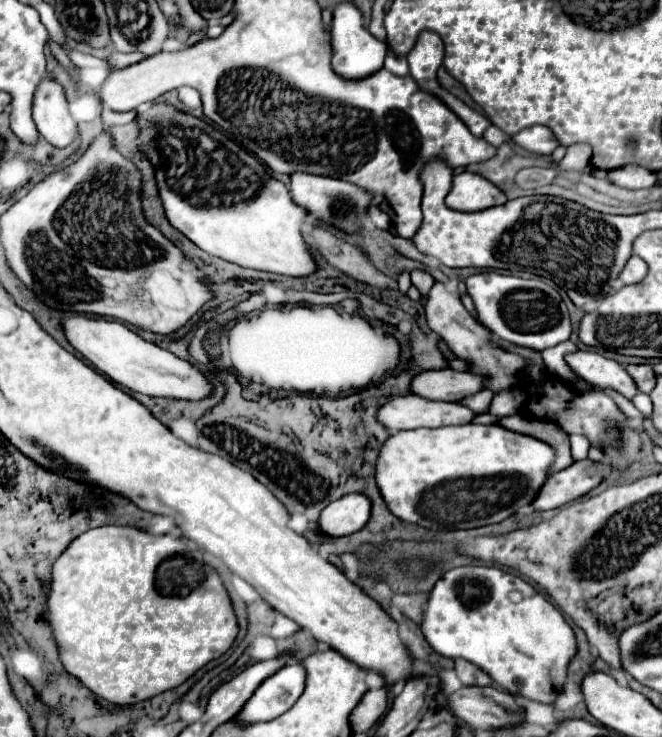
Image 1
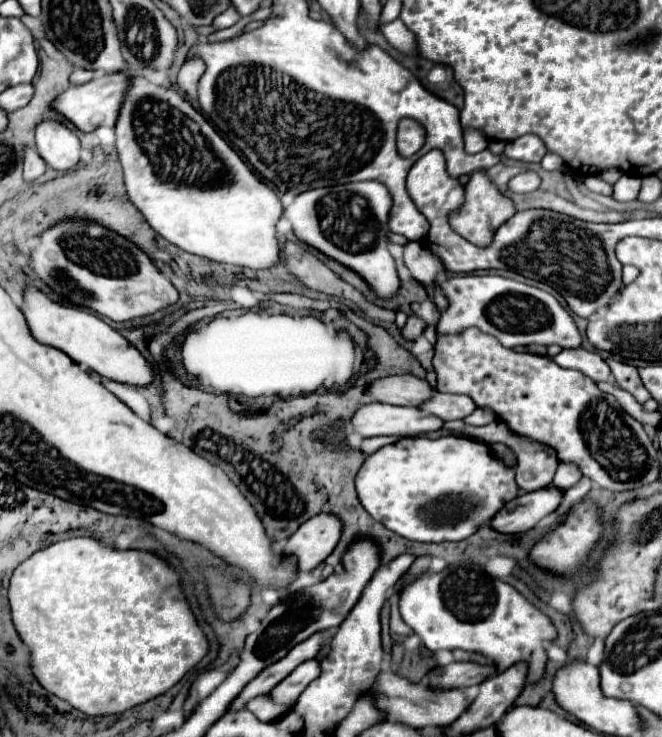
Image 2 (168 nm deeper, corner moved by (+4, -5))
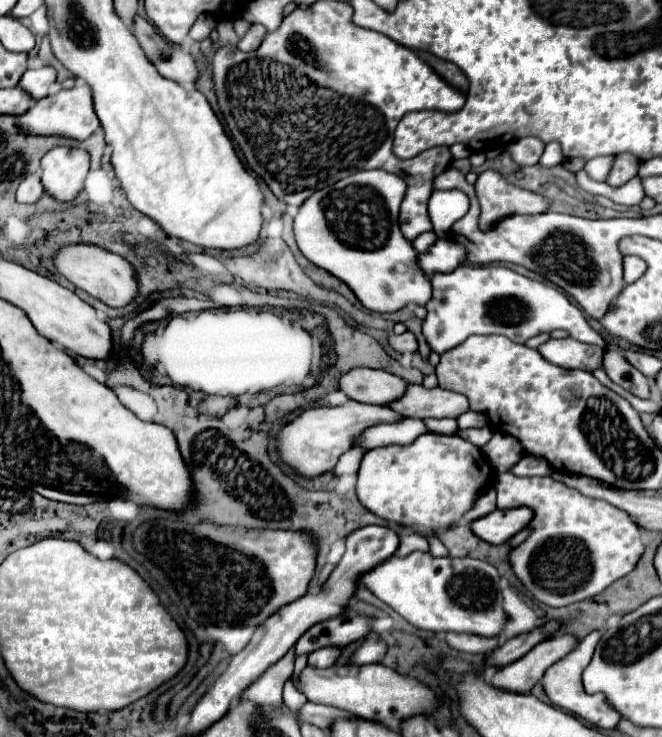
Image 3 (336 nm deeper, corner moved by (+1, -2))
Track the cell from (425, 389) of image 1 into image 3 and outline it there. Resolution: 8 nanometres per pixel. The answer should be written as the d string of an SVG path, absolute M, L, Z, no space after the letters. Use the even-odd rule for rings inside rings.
M352 369L340 379L340 389L354 401L374 405L386 405L391 401L398 401L408 383L382 369Z

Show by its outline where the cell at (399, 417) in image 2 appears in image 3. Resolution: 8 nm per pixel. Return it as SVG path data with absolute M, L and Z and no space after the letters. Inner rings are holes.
M348 401L340 407L316 407L298 415L292 423L284 425L280 439L280 457L284 463L292 465L300 475L316 477L330 469L334 469L338 457L354 447L356 437L360 437L368 427L378 423L396 423L404 419L400 413L390 409L388 405L368 405L358 401Z

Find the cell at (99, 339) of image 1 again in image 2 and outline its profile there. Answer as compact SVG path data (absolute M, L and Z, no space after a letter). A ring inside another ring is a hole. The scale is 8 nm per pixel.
M25 286L23 292L23 314L27 318L29 330L33 338L45 346L57 348L65 352L77 364L85 364L89 370L131 386L143 386L153 380L151 366L147 360L133 348L117 330L105 324L97 314L79 308L79 306L63 306L51 300L45 292L35 286Z

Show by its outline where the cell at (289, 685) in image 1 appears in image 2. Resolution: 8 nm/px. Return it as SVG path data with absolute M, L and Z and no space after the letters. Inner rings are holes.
M307 660L303 662L301 666L297 666L283 682L279 682L273 690L271 690L271 696L275 702L279 704L287 704L287 706L293 706L299 698L299 694L305 690L305 686L315 680L321 672L321 666L319 666L319 660Z

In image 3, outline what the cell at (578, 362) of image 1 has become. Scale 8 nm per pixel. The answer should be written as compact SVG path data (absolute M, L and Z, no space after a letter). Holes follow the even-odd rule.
M548 339L544 345L538 347L540 355L566 369L584 369L584 371L596 371L602 369L602 355L604 349L598 345L580 343L576 339Z

